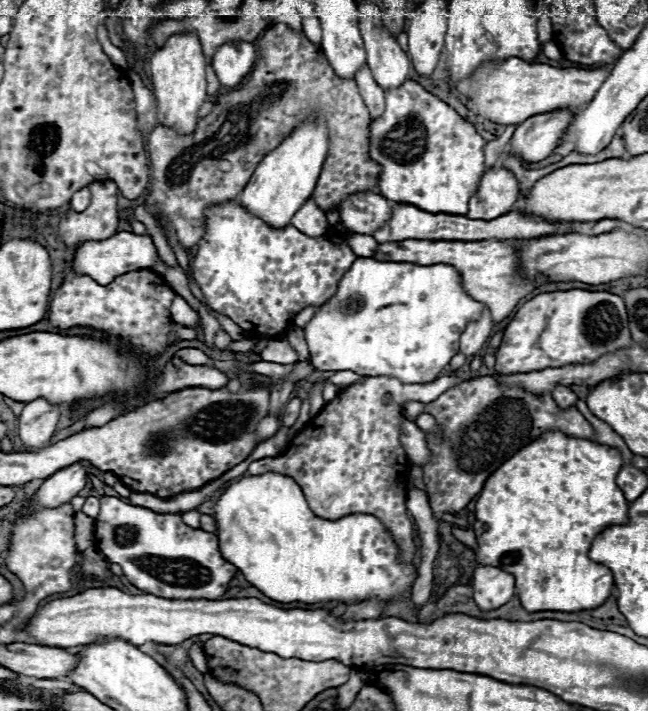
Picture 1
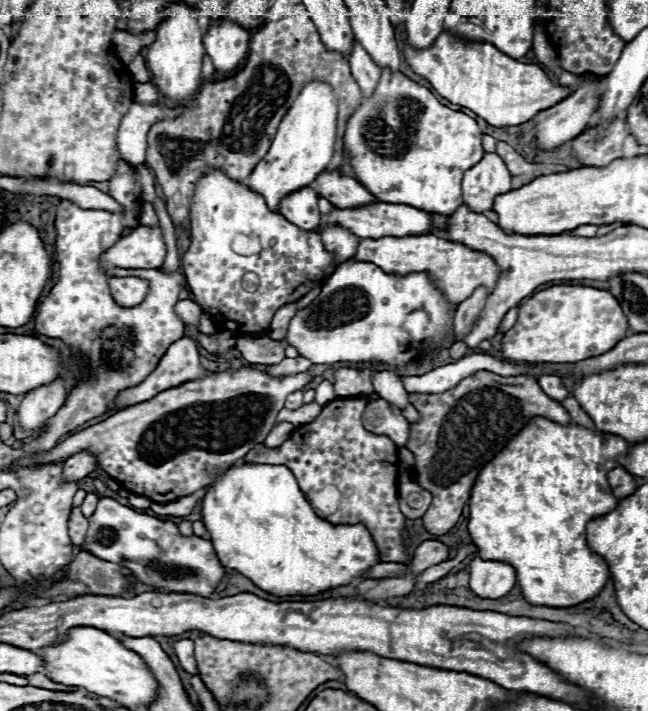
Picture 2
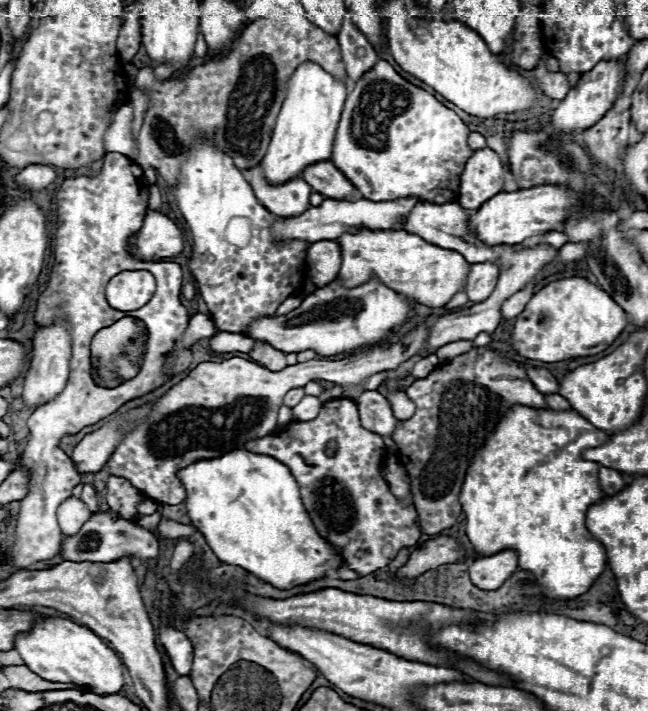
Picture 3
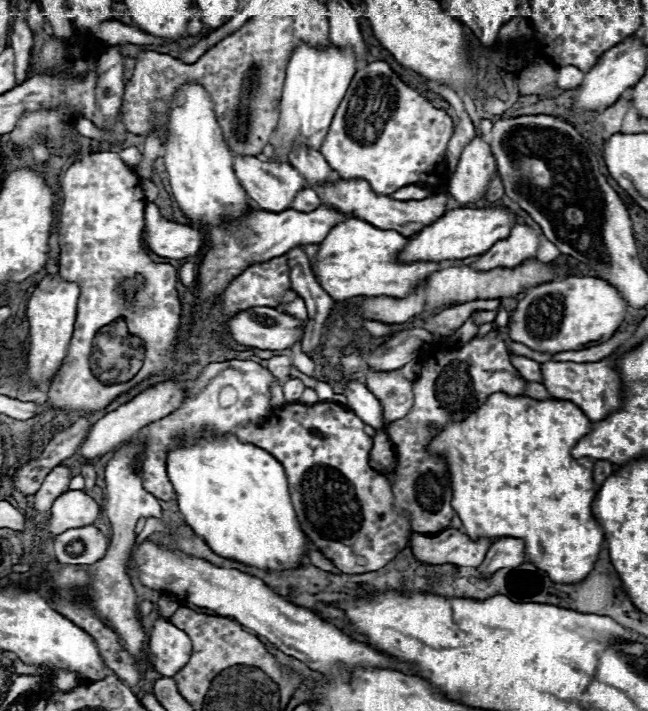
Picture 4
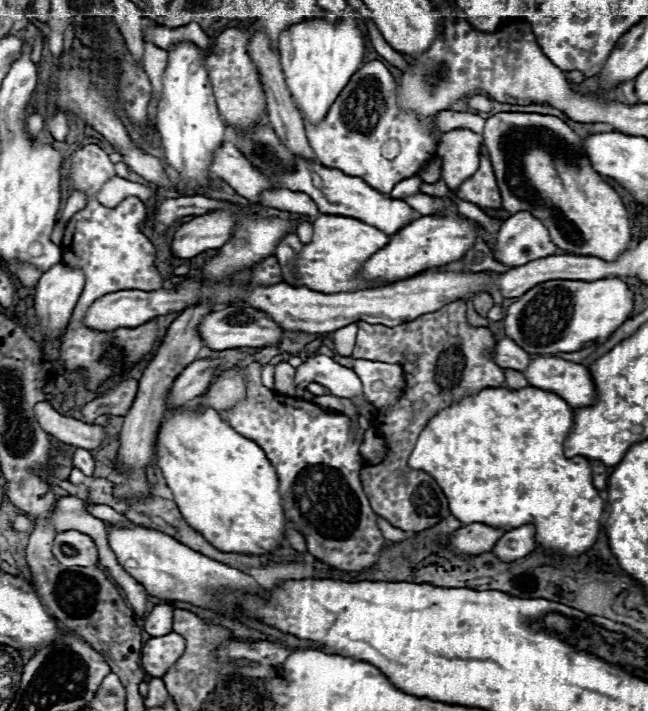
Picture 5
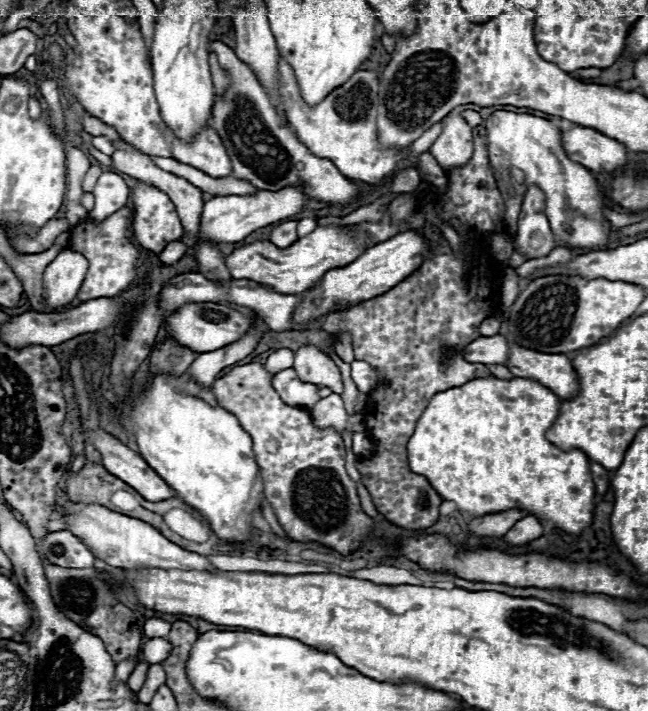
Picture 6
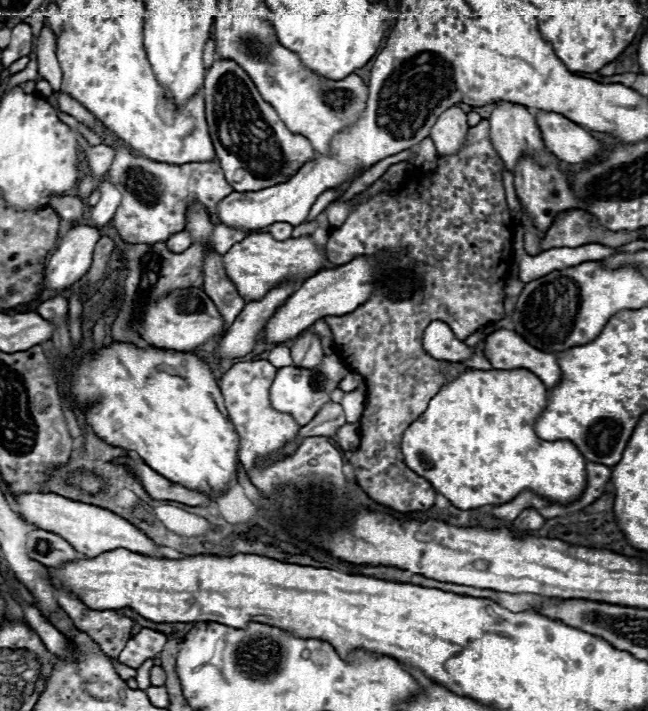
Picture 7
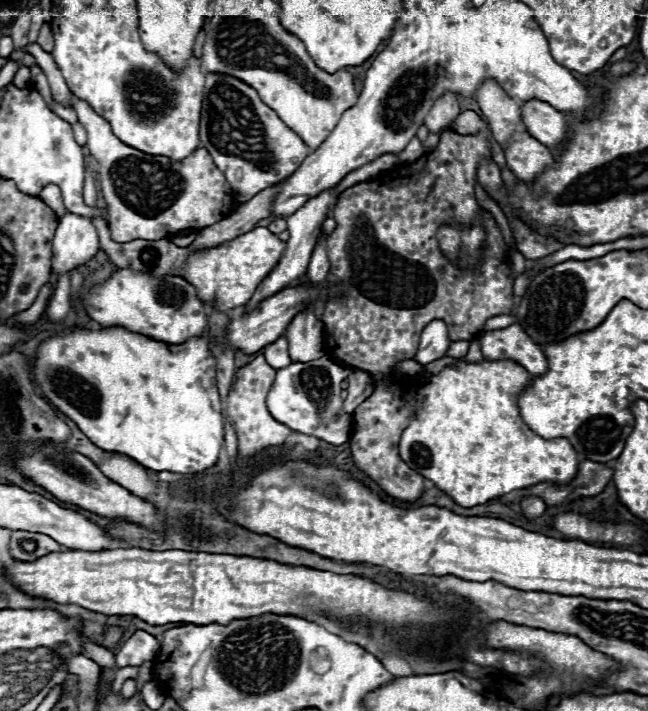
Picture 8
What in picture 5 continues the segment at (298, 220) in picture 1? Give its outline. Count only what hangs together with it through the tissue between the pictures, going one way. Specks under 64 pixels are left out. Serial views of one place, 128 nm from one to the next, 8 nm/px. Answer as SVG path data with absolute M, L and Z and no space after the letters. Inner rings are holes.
M222 142L216 148L210 170L250 202L256 202L262 190L272 190L270 182L266 182L266 178L262 178L246 158L242 158L232 142Z

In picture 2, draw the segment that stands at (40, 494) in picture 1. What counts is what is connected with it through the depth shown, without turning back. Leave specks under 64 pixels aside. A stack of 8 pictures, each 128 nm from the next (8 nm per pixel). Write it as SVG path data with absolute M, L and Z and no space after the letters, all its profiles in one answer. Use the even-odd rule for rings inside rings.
M82 450L74 456L70 456L66 462L64 462L64 478L66 480L80 480L80 478L86 478L90 472L94 472L98 460L92 452L88 450Z

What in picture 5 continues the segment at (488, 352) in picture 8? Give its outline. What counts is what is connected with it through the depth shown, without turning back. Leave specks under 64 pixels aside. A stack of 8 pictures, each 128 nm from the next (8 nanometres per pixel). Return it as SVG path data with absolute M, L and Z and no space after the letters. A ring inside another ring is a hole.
M538 356L530 358L530 364L526 370L522 370L522 374L532 386L558 394L572 408L590 406L596 400L594 382L588 368L582 364L574 364L556 356Z

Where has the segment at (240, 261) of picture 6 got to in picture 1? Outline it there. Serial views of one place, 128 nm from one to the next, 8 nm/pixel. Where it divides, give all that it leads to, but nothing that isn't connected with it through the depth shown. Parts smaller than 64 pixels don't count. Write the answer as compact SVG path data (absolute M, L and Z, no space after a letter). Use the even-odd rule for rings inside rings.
M402 240L402 242L384 242L384 244L378 244L378 248L374 250L372 258L380 260L380 262L410 262L410 264L418 264L418 266L432 266L432 264L454 266L454 270L462 278L464 292L468 296L472 296L474 300L488 304L488 308L492 312L492 320L496 324L502 322L514 310L514 306L518 304L520 298L524 298L536 286L546 282L546 280L540 280L540 278L536 278L532 284L524 282L518 276L518 250L516 250L516 246L510 244L510 242L500 242L500 240L480 240L480 242L464 242L464 240Z

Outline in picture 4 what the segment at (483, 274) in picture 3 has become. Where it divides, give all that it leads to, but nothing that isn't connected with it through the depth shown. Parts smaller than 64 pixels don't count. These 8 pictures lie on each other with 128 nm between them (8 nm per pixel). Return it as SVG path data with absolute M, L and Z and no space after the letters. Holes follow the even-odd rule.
M516 222L510 228L508 238L498 240L472 266L474 266L474 270L492 270L498 266L514 268L514 266L518 266L518 262L534 258L538 252L538 244L540 244L538 232L524 222Z

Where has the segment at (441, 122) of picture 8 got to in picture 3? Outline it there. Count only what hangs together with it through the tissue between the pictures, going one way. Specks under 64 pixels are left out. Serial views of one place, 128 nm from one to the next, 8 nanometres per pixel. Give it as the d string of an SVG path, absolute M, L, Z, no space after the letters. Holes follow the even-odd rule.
M490 148L476 150L466 160L460 174L460 190L456 200L466 210L478 210L478 206L502 190L502 184L504 166L500 162L500 156Z

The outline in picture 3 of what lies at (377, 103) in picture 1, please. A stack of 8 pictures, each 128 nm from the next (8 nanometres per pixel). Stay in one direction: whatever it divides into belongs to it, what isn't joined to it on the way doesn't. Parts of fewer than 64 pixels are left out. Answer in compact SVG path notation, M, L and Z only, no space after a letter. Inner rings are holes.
M348 16L342 20L342 26L336 38L340 44L342 62L346 64L346 74L350 80L356 82L358 78L362 78L362 74L366 74L366 70L370 70L380 60L372 44L366 40L366 36L354 26L354 22Z

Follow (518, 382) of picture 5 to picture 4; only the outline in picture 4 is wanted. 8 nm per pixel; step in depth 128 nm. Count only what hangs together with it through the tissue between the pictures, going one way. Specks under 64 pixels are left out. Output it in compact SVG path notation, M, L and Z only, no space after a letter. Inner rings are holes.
M526 382L526 384L524 384L524 394L526 394L526 396L530 396L530 398L538 398L538 400L552 398L540 382Z

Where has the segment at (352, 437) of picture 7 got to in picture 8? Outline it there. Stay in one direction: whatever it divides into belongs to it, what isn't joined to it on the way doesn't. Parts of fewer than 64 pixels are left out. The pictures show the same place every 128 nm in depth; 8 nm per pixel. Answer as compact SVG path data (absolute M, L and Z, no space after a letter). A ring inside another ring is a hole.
M328 356L310 362L294 362L288 368L278 370L276 382L266 398L268 412L274 420L288 426L292 432L316 436L328 444L340 446L352 434L350 414L342 412L342 380L350 374L348 368L332 362Z

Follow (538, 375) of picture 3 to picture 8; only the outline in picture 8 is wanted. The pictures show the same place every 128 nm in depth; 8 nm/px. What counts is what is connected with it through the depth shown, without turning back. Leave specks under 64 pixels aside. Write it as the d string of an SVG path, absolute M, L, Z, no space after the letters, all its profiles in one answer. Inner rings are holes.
M432 320L424 332L422 332L422 338L420 338L420 346L418 346L418 352L414 356L414 360L422 366L442 358L446 354L450 346L450 338L448 338L448 328L442 320Z

